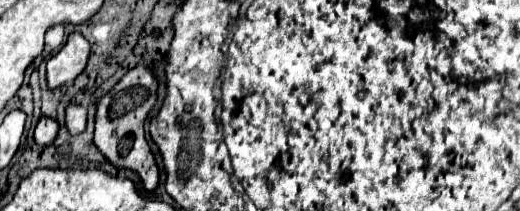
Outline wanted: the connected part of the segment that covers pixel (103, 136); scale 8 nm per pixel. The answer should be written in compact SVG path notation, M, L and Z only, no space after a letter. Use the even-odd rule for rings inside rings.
M137 66L133 70L129 70L99 102L97 102L97 112L95 112L95 134L93 134L93 144L97 146L97 150L101 154L105 154L105 160L109 160L109 164L113 164L117 170L133 170L137 172L137 176L141 178L141 184L147 192L155 190L159 184L159 170L153 158L153 152L145 140L145 130L143 124L147 120L149 110L157 104L157 80L151 74L151 70L147 66Z

